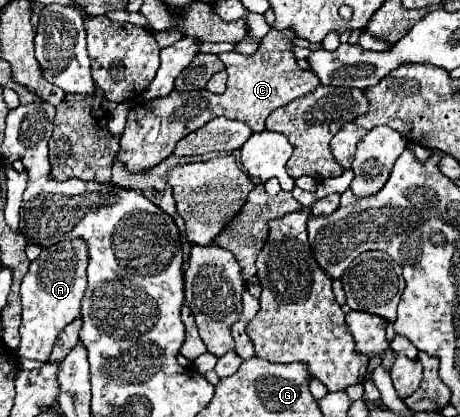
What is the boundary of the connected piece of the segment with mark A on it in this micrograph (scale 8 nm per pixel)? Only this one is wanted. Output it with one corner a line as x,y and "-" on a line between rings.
81,239
51,245
45,251
41,251
41,255
29,265
29,271
21,283
23,323
21,323
21,347
17,351
21,357
45,363
61,329
81,315
81,299
87,289
85,269
87,269
87,245

